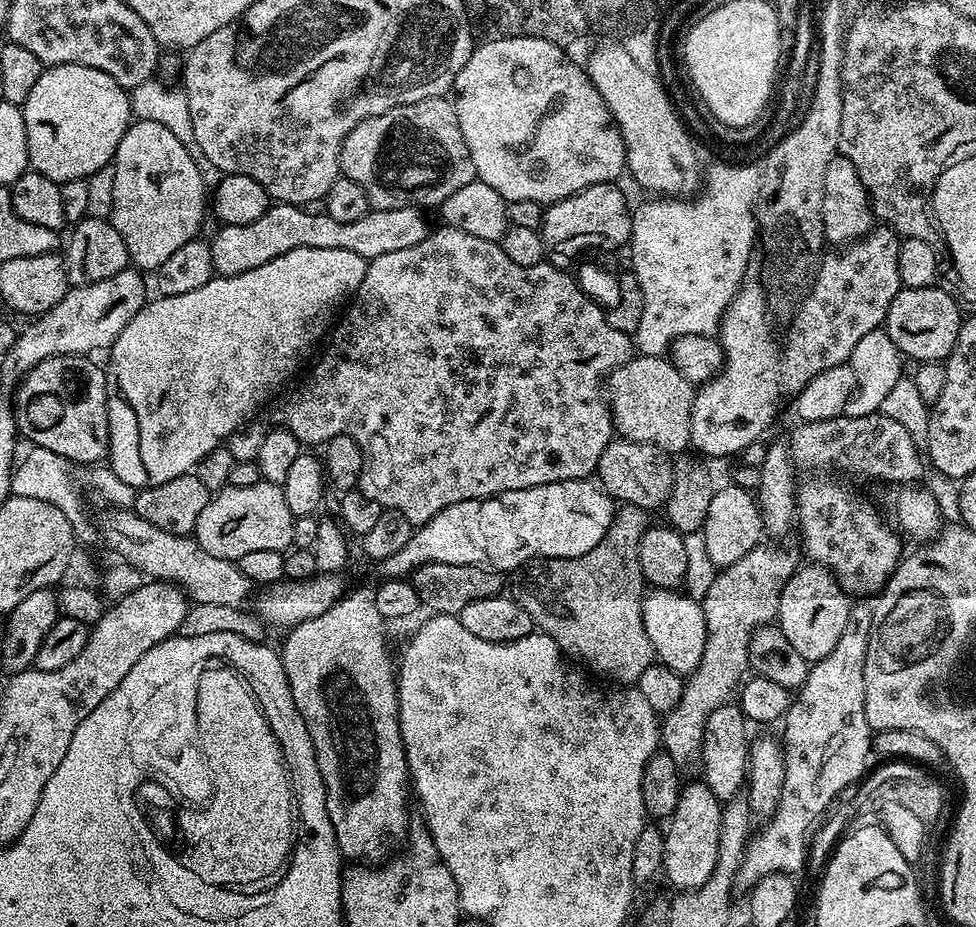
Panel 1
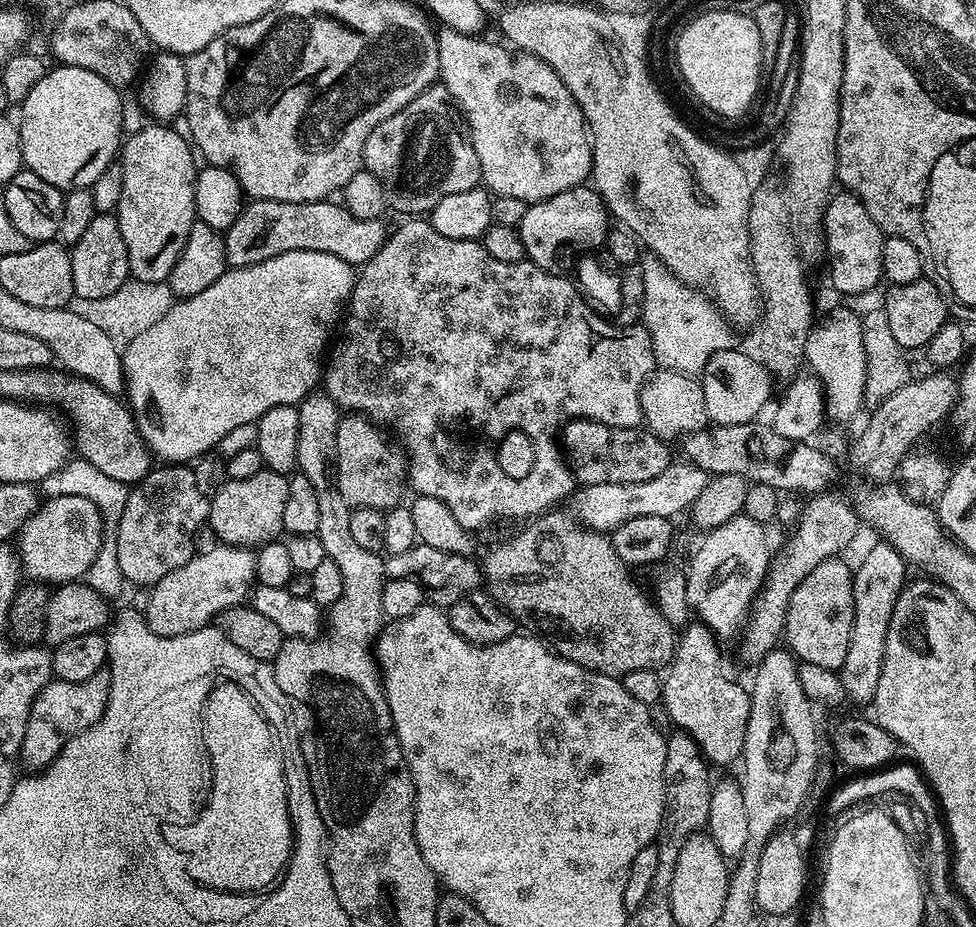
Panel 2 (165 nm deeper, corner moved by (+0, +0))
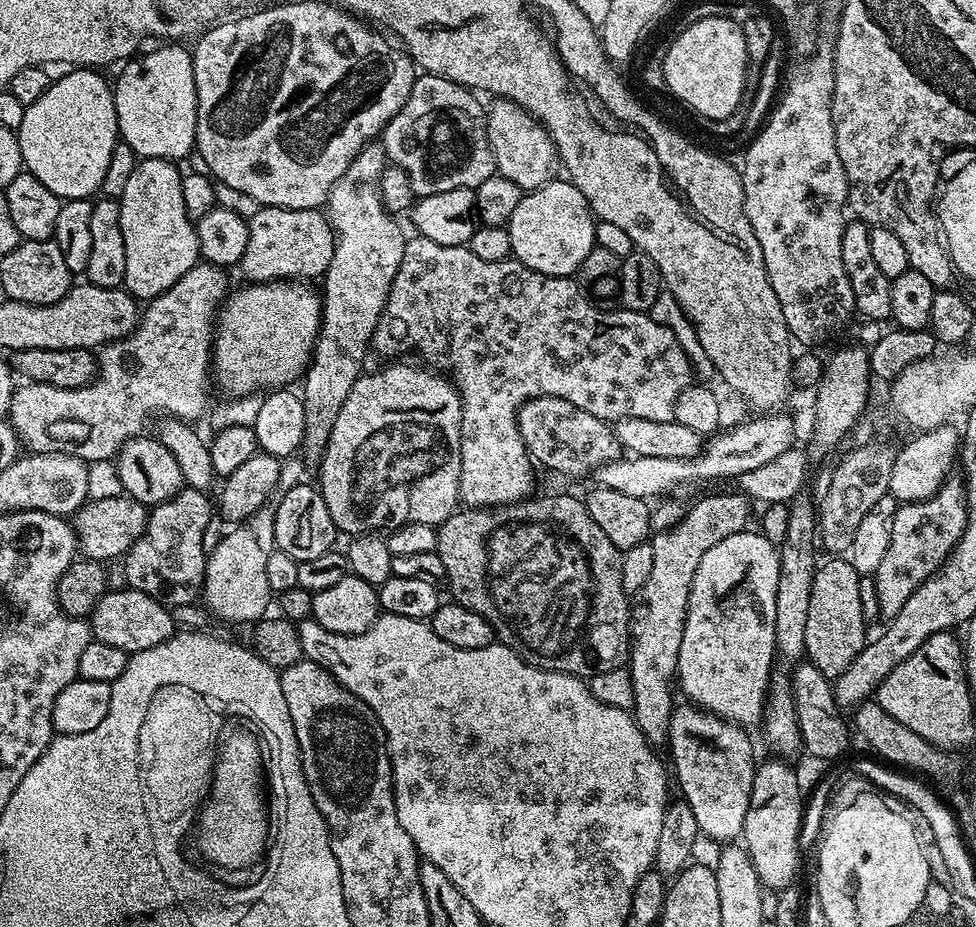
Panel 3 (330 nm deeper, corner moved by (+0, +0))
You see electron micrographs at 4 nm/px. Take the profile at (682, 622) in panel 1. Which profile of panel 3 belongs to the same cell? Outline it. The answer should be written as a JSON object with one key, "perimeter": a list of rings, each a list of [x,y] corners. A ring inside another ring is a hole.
{"perimeter":[[[687,706],[688,708],[673,707],[672,717],[670,718],[670,730],[668,731],[667,747],[672,748],[672,764],[670,760],[670,768],[674,773],[674,780],[680,783],[679,795],[690,806],[690,810],[694,810],[694,822],[698,822],[701,833],[712,840],[720,840],[719,842],[732,842],[743,833],[744,819],[746,818],[746,810],[750,806],[750,790],[752,789],[752,773],[754,771],[754,759],[752,760],[752,740],[747,736],[745,729],[739,724],[732,724],[728,720],[723,720],[720,716],[715,716],[712,712],[705,712],[695,706]]]}

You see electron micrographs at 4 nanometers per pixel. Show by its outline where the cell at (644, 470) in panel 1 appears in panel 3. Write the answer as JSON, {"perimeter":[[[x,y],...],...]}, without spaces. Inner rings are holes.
{"perimeter":[[[539,396],[528,400],[516,412],[516,425],[524,448],[533,461],[539,467],[541,464],[566,476],[591,477],[597,468],[622,456],[613,425],[594,418],[594,414],[582,410],[582,406],[574,406],[574,402],[566,402],[566,398]]]}

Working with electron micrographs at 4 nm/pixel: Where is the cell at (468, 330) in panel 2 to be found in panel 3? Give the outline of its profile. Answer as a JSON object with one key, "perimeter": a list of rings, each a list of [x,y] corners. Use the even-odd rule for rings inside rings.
{"perimeter":[[[419,234],[405,239],[404,241],[404,253],[402,254],[402,266],[398,266],[398,274],[394,274],[394,282],[390,286],[390,294],[388,295],[388,301],[384,307],[383,314],[380,315],[380,321],[378,326],[374,330],[372,335],[371,347],[376,348],[382,355],[388,356],[384,358],[400,358],[403,352],[416,352],[420,351],[425,356],[423,359],[427,361],[429,365],[435,366],[439,371],[447,374],[452,383],[456,385],[458,391],[460,391],[460,405],[462,406],[462,426],[460,427],[460,499],[467,507],[470,508],[495,508],[502,504],[516,504],[520,500],[529,499],[533,495],[534,489],[532,489],[532,468],[534,469],[534,461],[531,456],[528,455],[528,451],[524,448],[522,438],[518,434],[518,426],[516,425],[516,412],[524,405],[528,400],[533,400],[539,396],[553,396],[554,398],[566,398],[566,402],[574,402],[574,406],[582,406],[582,410],[587,410],[590,414],[594,414],[594,418],[599,420],[606,420],[609,422],[615,422],[622,418],[650,418],[650,422],[666,422],[667,420],[674,420],[674,402],[678,398],[678,394],[682,394],[682,390],[686,390],[689,384],[694,380],[694,369],[690,361],[688,361],[688,355],[682,350],[682,346],[678,342],[678,338],[674,338],[674,334],[666,327],[662,326],[658,322],[654,322],[651,315],[647,312],[635,312],[629,308],[622,308],[619,306],[613,307],[613,312],[607,312],[607,307],[601,306],[599,303],[594,302],[593,297],[589,295],[587,291],[575,279],[566,276],[547,276],[542,274],[538,270],[534,270],[530,266],[526,266],[521,260],[515,258],[509,258],[502,262],[486,262],[482,258],[476,257],[472,251],[466,246],[438,246],[438,242],[430,242],[430,238],[421,236]]]}

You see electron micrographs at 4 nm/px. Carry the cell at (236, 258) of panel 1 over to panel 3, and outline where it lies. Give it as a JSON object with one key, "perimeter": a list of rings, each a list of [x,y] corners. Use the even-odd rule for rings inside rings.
{"perimeter":[[[260,206],[253,216],[247,217],[250,238],[246,241],[246,254],[242,254],[238,271],[245,276],[248,284],[269,284],[272,280],[299,280],[312,282],[312,279],[323,277],[330,266],[330,258],[334,258],[336,233],[332,231],[332,223],[321,209],[290,210],[289,208],[269,208]]]}

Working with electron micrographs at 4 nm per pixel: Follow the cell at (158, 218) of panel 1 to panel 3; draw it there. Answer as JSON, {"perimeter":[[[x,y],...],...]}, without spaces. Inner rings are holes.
{"perimeter":[[[141,159],[134,166],[134,174],[126,181],[126,190],[118,198],[120,201],[120,221],[122,222],[122,242],[126,242],[126,278],[123,287],[136,297],[147,302],[161,296],[186,270],[190,270],[201,259],[198,234],[191,216],[182,202],[182,172],[170,160]]]}

